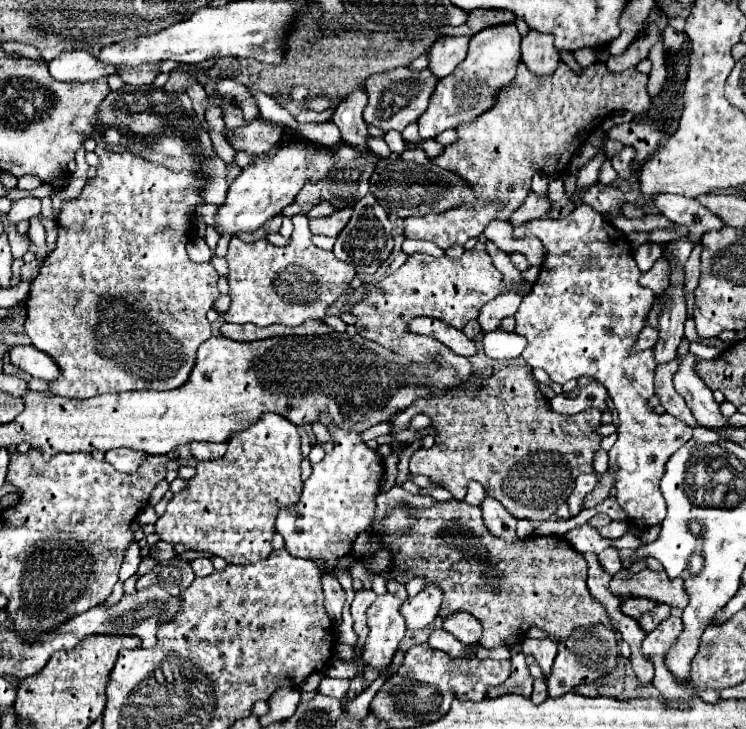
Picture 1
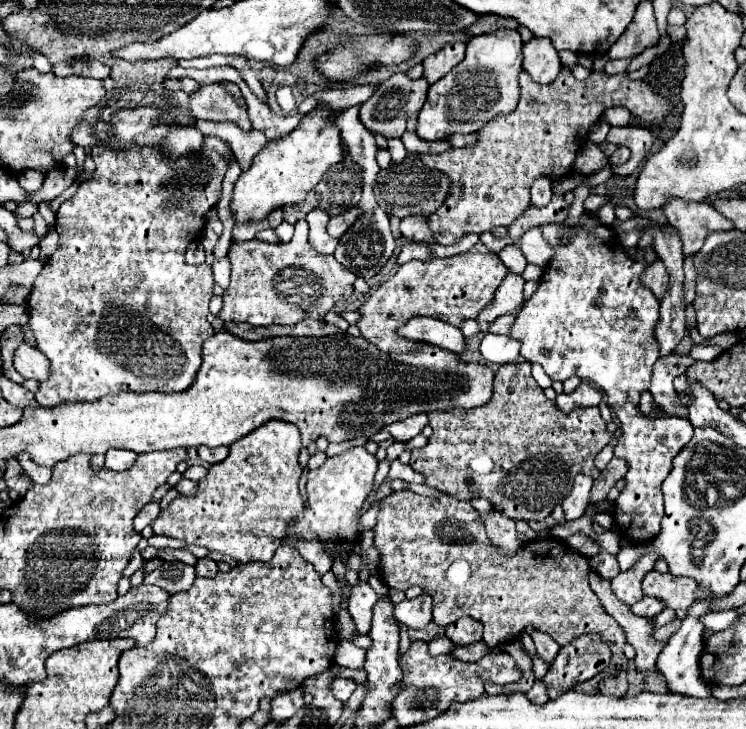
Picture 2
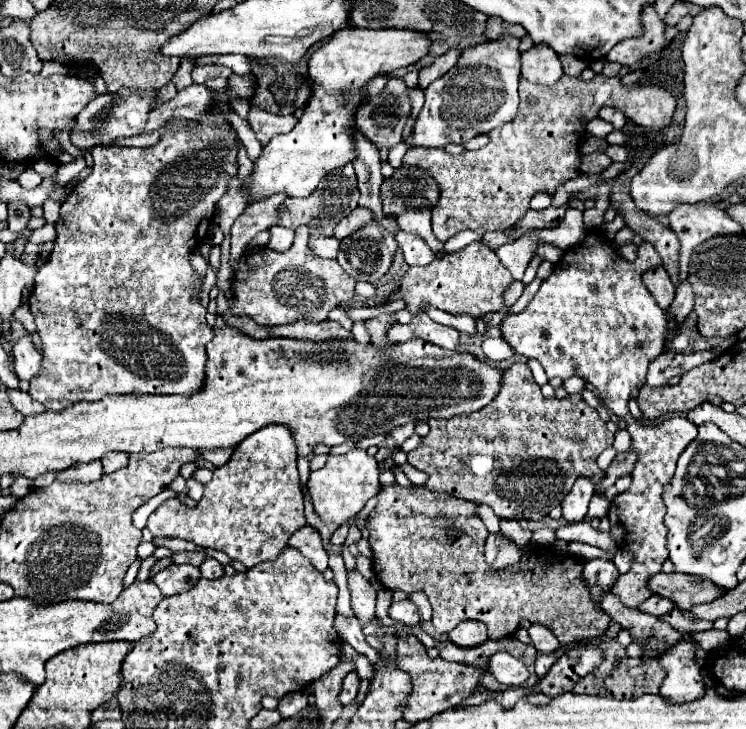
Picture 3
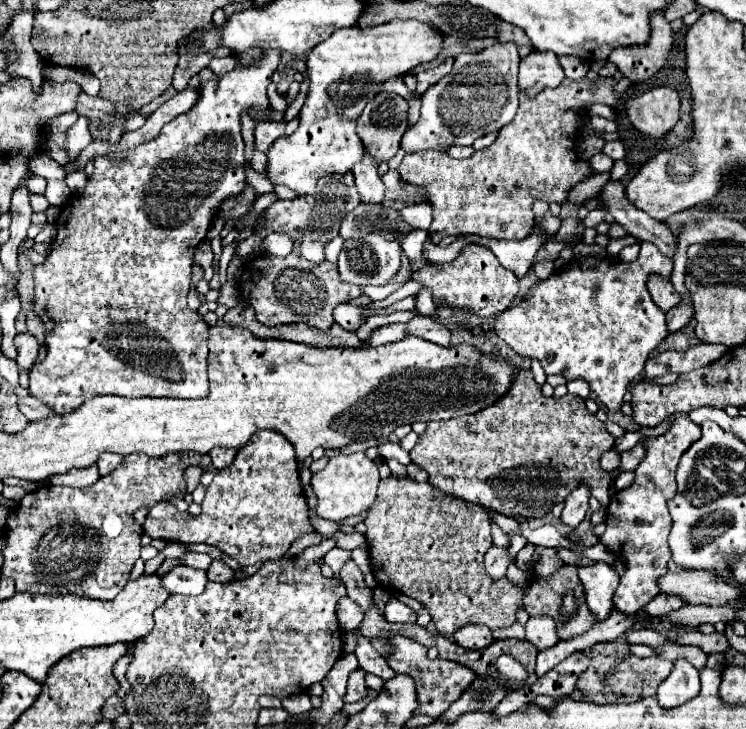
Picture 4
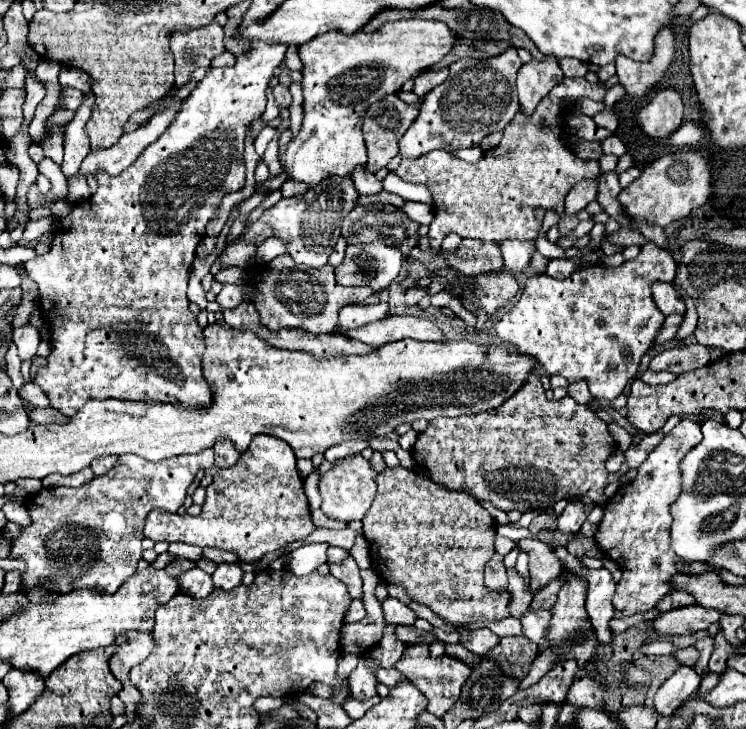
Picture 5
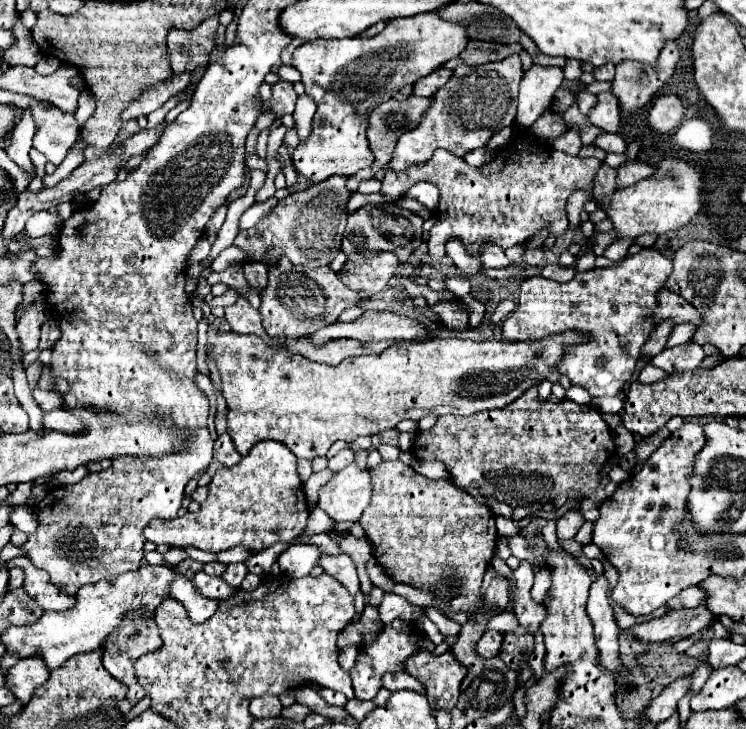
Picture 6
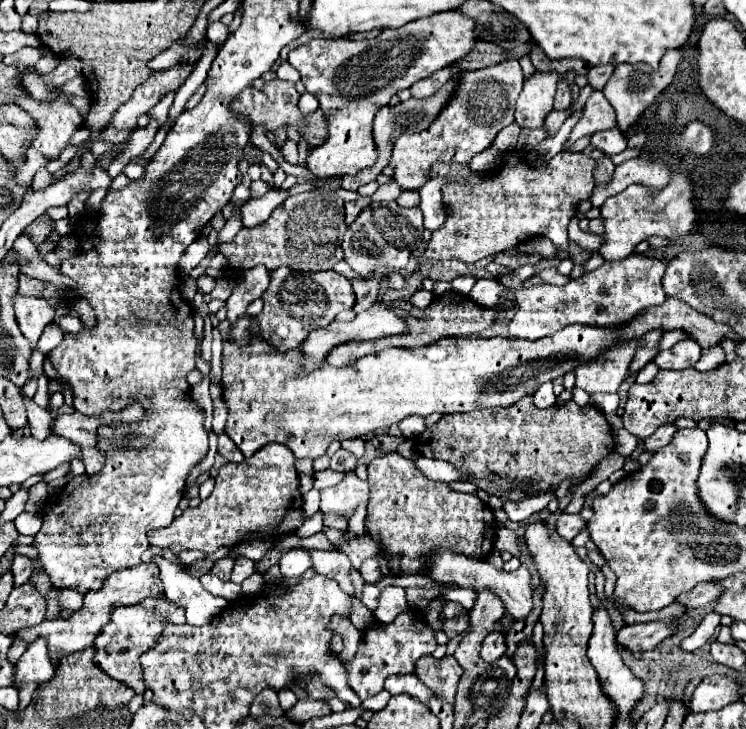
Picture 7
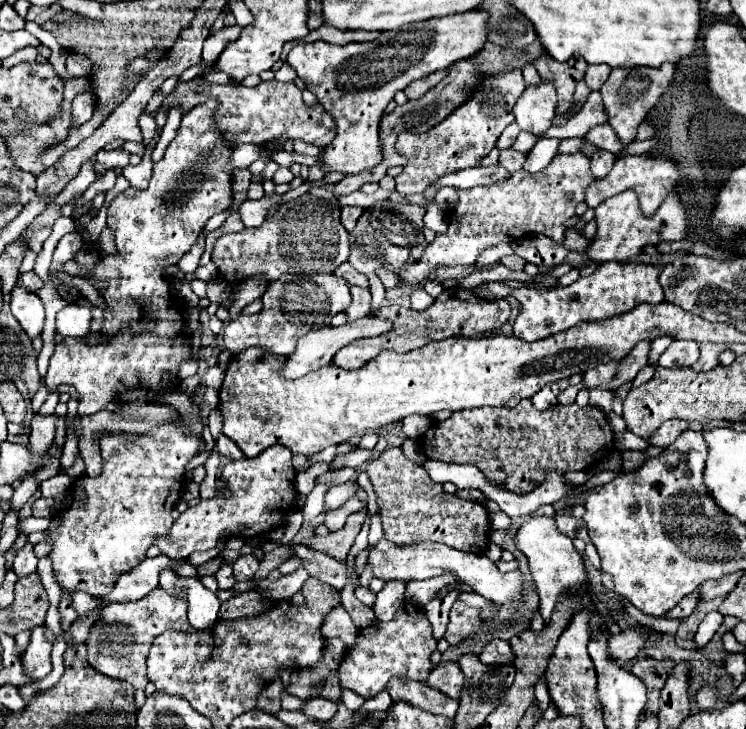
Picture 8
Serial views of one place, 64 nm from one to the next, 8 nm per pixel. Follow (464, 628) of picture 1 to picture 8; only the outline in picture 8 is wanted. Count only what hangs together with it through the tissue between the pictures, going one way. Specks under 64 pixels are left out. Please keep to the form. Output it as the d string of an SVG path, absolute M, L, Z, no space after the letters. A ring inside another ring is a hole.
M500 638L486 642L484 650L480 654L480 660L484 664L508 664L508 662L512 662L512 658L514 658L514 652L512 652L510 644Z

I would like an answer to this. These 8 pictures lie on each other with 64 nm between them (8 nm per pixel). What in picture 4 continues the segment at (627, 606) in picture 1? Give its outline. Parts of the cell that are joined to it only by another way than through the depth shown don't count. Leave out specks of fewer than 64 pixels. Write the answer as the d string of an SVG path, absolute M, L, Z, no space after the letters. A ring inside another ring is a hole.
M658 594L652 598L650 604L644 606L644 612L656 618L662 618L664 614L670 614L674 610L678 610L684 604L684 600L680 596L666 596L666 594Z

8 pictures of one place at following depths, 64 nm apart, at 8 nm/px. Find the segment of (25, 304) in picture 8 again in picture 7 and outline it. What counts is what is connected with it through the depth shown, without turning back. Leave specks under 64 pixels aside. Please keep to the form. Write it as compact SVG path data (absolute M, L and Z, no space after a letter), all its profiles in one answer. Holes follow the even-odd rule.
M18 294L14 298L14 310L16 310L16 320L20 326L20 332L24 334L24 338L34 348L44 326L54 320L56 308L50 306L44 298Z

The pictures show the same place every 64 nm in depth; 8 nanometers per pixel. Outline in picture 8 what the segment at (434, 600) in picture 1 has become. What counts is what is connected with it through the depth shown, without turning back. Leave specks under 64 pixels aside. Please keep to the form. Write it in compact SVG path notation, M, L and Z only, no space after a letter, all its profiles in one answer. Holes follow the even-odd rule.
M392 580L392 582L386 582L386 586L376 594L374 612L380 622L392 620L392 616L400 608L400 604L404 604L404 588L406 586L402 582Z

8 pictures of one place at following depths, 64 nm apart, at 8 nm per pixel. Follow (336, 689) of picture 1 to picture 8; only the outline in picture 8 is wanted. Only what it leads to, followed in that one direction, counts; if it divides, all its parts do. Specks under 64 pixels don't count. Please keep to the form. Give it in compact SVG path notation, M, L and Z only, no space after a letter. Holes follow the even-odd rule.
M406 602L398 608L394 620L374 622L360 630L356 644L348 650L340 664L340 684L352 692L372 698L382 692L390 678L406 676L424 682L428 676L430 654L436 650L436 640L432 636L432 626L426 620L424 608Z

